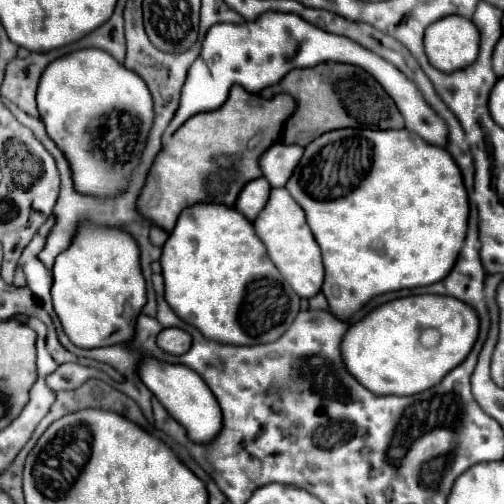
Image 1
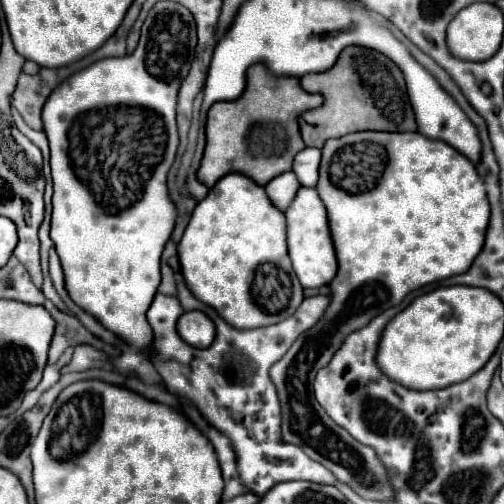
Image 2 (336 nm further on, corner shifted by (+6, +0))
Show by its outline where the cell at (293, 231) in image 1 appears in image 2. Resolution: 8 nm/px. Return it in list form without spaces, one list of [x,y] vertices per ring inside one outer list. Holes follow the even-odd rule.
[[[300,188],[294,202],[284,212],[286,216],[286,242],[288,242],[288,256],[292,260],[292,268],[302,284],[302,288],[320,288],[328,286],[330,280],[336,276],[338,262],[332,246],[332,238],[328,232],[326,208],[318,198],[314,188]]]

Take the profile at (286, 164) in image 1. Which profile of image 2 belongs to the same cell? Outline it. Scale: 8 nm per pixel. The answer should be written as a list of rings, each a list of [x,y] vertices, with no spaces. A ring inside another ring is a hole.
[[[304,148],[294,156],[292,172],[296,174],[300,186],[314,186],[318,180],[318,158],[320,150],[318,148]]]

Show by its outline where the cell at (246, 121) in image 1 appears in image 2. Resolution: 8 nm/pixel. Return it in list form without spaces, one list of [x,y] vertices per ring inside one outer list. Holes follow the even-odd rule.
[[[262,64],[250,66],[246,72],[246,90],[238,100],[232,102],[216,102],[206,116],[206,146],[200,160],[200,168],[196,172],[198,180],[212,188],[222,176],[226,174],[244,174],[250,180],[254,180],[258,186],[266,186],[272,178],[278,174],[284,174],[290,170],[294,154],[300,152],[304,146],[298,130],[298,116],[304,110],[316,108],[322,104],[320,94],[308,94],[298,86],[298,78],[278,78],[272,76]]]

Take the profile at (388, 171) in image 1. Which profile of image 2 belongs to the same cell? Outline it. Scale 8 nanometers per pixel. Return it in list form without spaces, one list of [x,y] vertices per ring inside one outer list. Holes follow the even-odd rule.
[[[350,132],[340,138],[330,138],[322,146],[318,172],[316,192],[326,206],[328,228],[338,258],[338,274],[330,282],[332,300],[316,326],[300,334],[290,350],[270,368],[270,378],[282,406],[282,438],[322,462],[340,482],[346,482],[358,494],[364,494],[364,498],[382,500],[392,494],[386,468],[372,448],[360,444],[330,420],[314,398],[314,376],[332,360],[334,350],[342,346],[348,334],[368,326],[384,310],[398,306],[408,292],[466,272],[478,250],[482,250],[490,204],[486,202],[486,190],[474,164],[446,142],[430,140],[418,132]]]

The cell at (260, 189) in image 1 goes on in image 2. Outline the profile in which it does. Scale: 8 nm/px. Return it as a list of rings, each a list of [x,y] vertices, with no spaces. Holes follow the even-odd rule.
[[[286,172],[286,174],[280,174],[278,178],[270,180],[264,190],[266,190],[270,202],[272,202],[278,210],[284,212],[284,210],[288,208],[288,204],[292,202],[294,194],[298,192],[298,188],[300,188],[300,184],[298,184],[294,172]]]

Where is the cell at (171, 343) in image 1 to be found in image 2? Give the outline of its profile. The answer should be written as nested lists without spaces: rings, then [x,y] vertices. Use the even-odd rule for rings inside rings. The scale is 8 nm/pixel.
[[[184,312],[176,324],[176,330],[180,338],[194,346],[194,348],[206,348],[214,340],[214,324],[208,316],[202,312]]]

